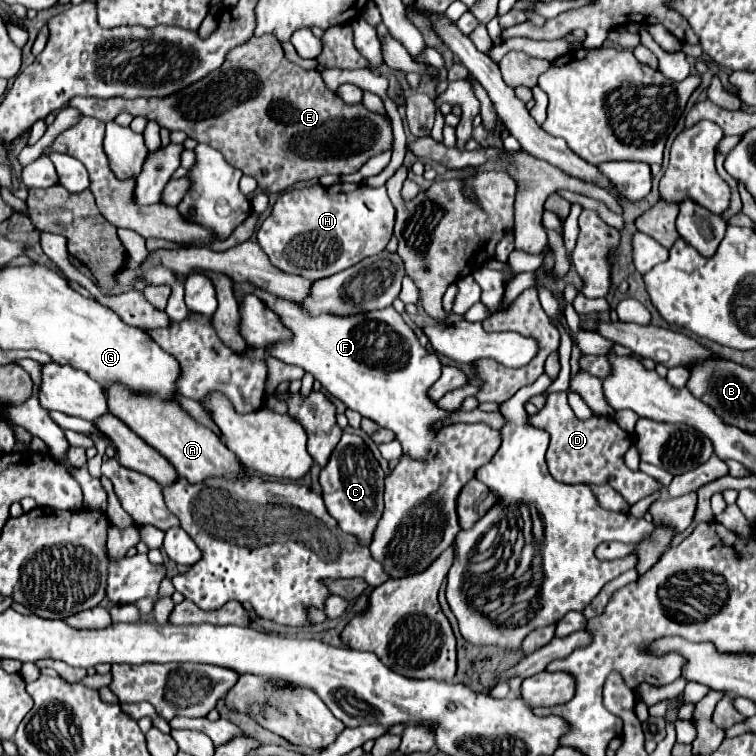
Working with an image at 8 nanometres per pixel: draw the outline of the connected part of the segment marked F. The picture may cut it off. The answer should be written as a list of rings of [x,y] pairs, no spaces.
[[[251,282],[233,284],[233,290],[237,302],[241,302],[245,294],[255,294],[261,298],[261,302],[277,312],[281,324],[291,330],[293,336],[289,340],[273,342],[269,346],[269,356],[307,370],[347,408],[357,410],[361,416],[373,420],[381,428],[391,430],[395,440],[401,442],[403,454],[409,454],[411,458],[429,458],[435,438],[431,424],[451,414],[439,410],[437,404],[427,396],[429,386],[441,376],[441,362],[435,354],[421,348],[417,336],[393,306],[347,318],[337,318],[335,314],[319,314],[311,318],[301,304],[275,296],[263,288],[255,288]]]

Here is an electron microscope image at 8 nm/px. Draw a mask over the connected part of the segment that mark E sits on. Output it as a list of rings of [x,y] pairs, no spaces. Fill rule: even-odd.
[[[269,34],[259,36],[259,38],[255,36],[255,38],[251,38],[245,46],[237,46],[235,50],[231,50],[231,52],[227,54],[225,64],[223,64],[219,70],[211,72],[211,74],[209,74],[207,78],[203,78],[201,82],[197,82],[197,84],[193,84],[193,86],[189,86],[189,88],[185,88],[185,90],[173,94],[173,96],[167,96],[167,98],[133,98],[133,100],[125,100],[125,98],[97,100],[97,98],[81,98],[81,96],[79,96],[79,98],[73,98],[71,106],[77,108],[77,110],[81,110],[85,116],[93,116],[93,118],[103,120],[103,122],[113,120],[113,118],[115,118],[117,114],[121,114],[121,112],[129,112],[131,116],[145,116],[147,120],[155,120],[155,122],[159,122],[163,128],[167,128],[167,130],[171,130],[171,132],[173,132],[173,130],[181,130],[181,132],[185,132],[189,138],[195,138],[197,142],[203,142],[203,144],[213,146],[215,150],[219,150],[231,166],[239,168],[245,176],[253,176],[253,178],[259,182],[259,188],[261,188],[263,192],[267,192],[267,194],[269,194],[269,192],[283,192],[285,188],[289,188],[289,186],[293,186],[293,184],[297,184],[297,182],[311,182],[311,180],[315,180],[315,178],[319,178],[319,176],[323,176],[323,174],[337,174],[337,176],[353,174],[353,172],[357,172],[369,158],[373,158],[373,156],[377,156],[377,154],[381,154],[381,152],[393,150],[393,128],[391,128],[391,120],[389,120],[387,116],[377,114],[377,112],[371,112],[371,110],[367,110],[363,104],[347,104],[347,102],[343,102],[335,92],[331,92],[331,90],[325,86],[325,82],[323,82],[323,78],[321,78],[319,72],[315,72],[315,70],[303,70],[303,68],[299,68],[297,64],[289,62],[289,60],[283,56],[283,48],[281,48],[279,40],[273,38],[273,36],[269,36]]]

